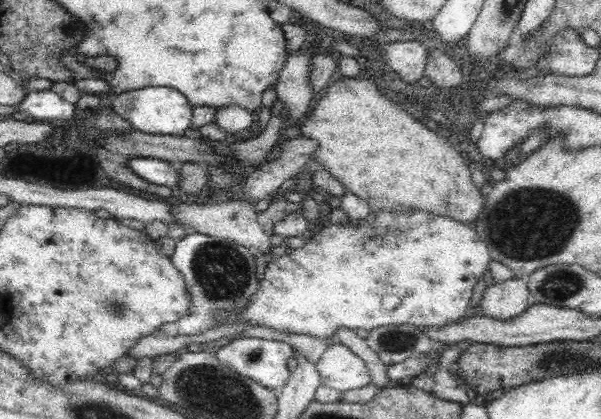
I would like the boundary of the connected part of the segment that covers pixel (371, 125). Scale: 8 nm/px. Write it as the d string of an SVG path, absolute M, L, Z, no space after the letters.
M365 75L336 80L305 122L301 122L299 129L302 137L318 141L311 158L341 182L348 192L363 198L370 212L382 208L395 209L395 212L419 209L466 224L476 220L483 211L485 197L474 185L458 147L444 133L436 133L420 123L420 115L416 115L414 110L411 114L411 110L402 109L398 103L382 95L372 77Z

